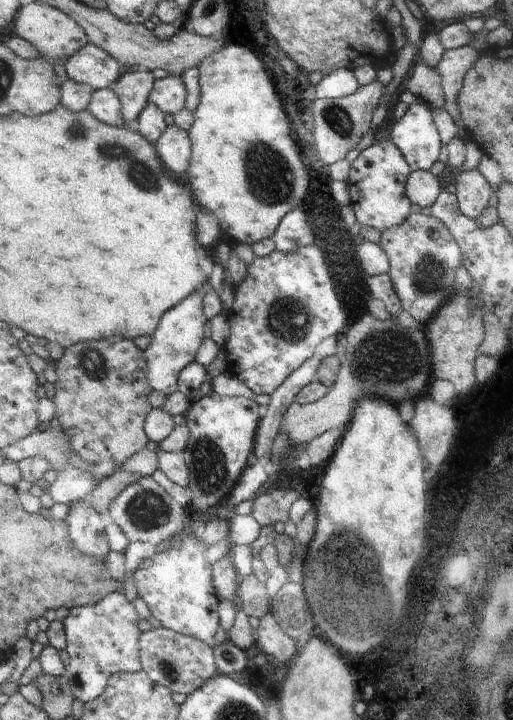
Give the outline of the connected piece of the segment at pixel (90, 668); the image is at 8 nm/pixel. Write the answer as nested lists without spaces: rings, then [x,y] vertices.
[[[119,591],[103,598],[98,604],[74,607],[62,620],[65,626],[70,656],[66,676],[70,681],[73,695],[79,701],[91,702],[106,692],[110,677],[116,673],[135,673],[141,671],[139,660],[139,636],[137,610]]]

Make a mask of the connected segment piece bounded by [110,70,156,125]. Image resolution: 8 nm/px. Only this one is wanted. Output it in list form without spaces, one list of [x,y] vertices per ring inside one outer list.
[[[125,70],[122,78],[110,87],[121,102],[125,125],[139,119],[141,112],[150,103],[149,96],[155,82],[152,71],[129,72]]]

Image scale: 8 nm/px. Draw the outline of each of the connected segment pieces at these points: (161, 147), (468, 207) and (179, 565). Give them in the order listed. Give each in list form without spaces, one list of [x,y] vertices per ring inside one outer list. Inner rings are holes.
[[[168,126],[158,141],[157,150],[162,162],[176,177],[185,179],[192,158],[189,131],[179,126]]]
[[[477,170],[460,172],[456,176],[455,186],[461,213],[473,221],[478,221],[483,210],[489,207],[495,188],[491,188],[487,178]]]
[[[192,531],[180,537],[175,546],[162,552],[155,552],[149,558],[151,565],[147,569],[136,570],[134,586],[138,597],[146,603],[152,616],[162,627],[183,635],[197,637],[206,644],[214,646],[215,634],[219,624],[219,596],[215,587],[214,564],[207,560],[208,546]]]

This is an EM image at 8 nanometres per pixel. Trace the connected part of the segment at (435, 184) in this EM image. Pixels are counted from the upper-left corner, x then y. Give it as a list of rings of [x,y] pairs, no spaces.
[[[425,170],[413,171],[407,184],[407,195],[419,207],[433,207],[445,191],[441,179]]]

